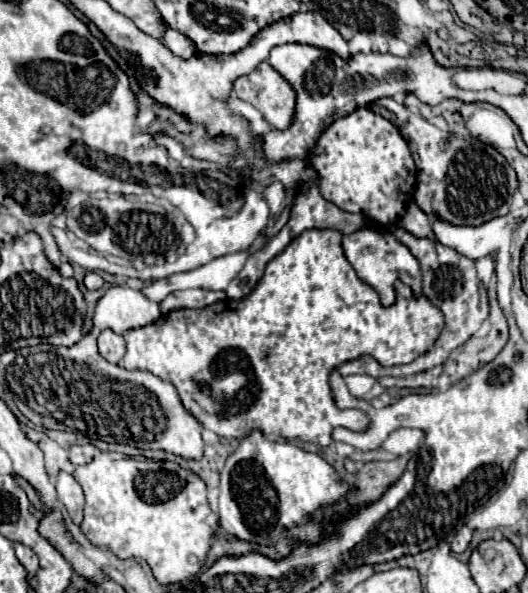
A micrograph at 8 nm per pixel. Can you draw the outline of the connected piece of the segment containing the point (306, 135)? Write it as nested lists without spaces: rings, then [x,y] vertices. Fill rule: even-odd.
[[[287,43],[271,49],[269,63],[279,71],[297,91],[297,111],[295,121],[285,131],[271,131],[263,135],[263,151],[269,161],[279,159],[307,159],[313,151],[319,135],[327,129],[337,117],[351,113],[351,91],[379,91],[383,85],[375,85],[375,75],[371,75],[371,59],[377,55],[355,55],[343,59],[333,51],[325,51],[313,45]],[[355,71],[359,71],[359,81],[355,81]]]

